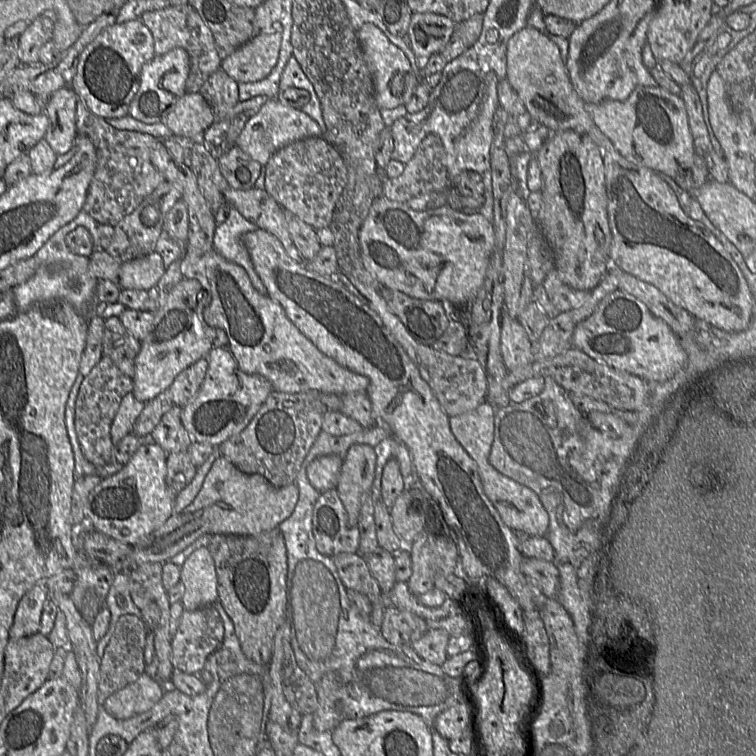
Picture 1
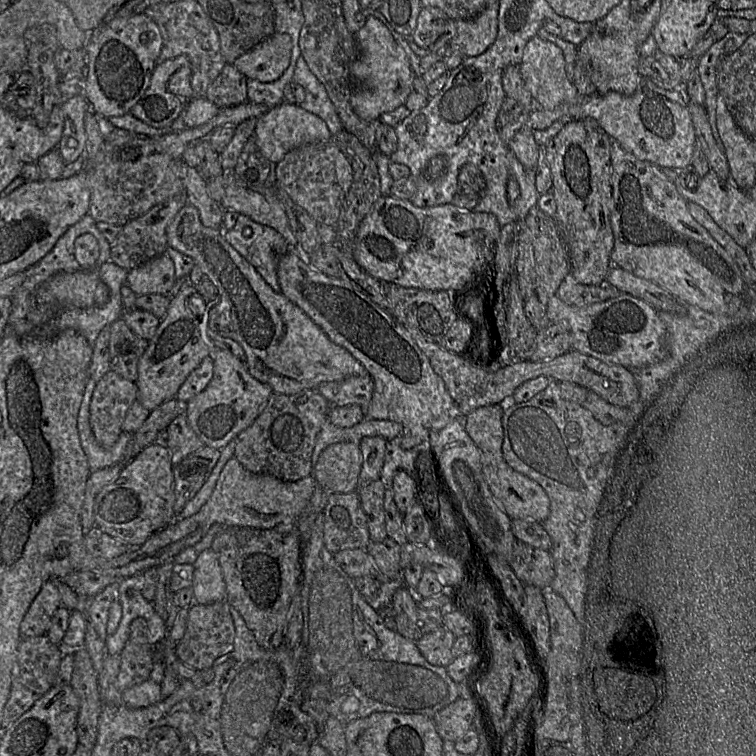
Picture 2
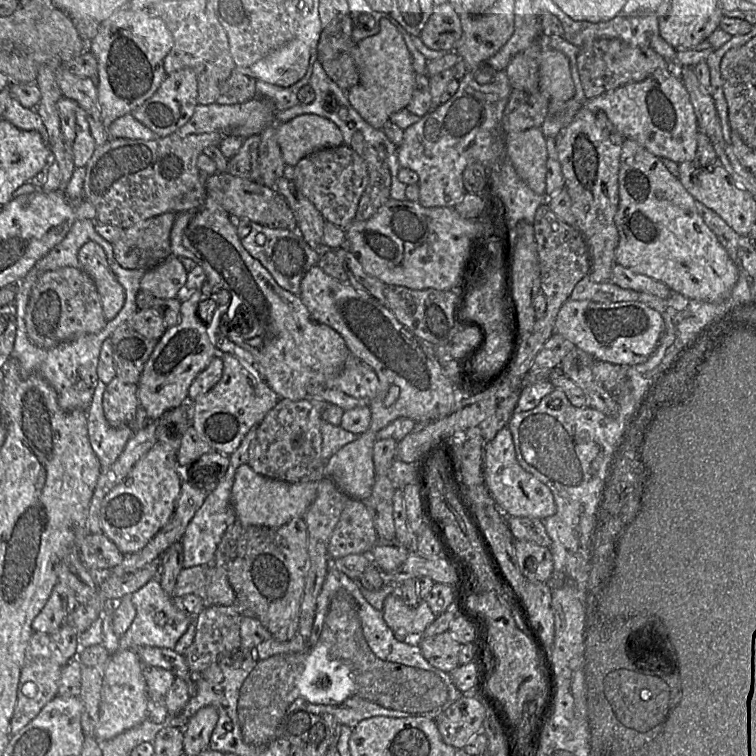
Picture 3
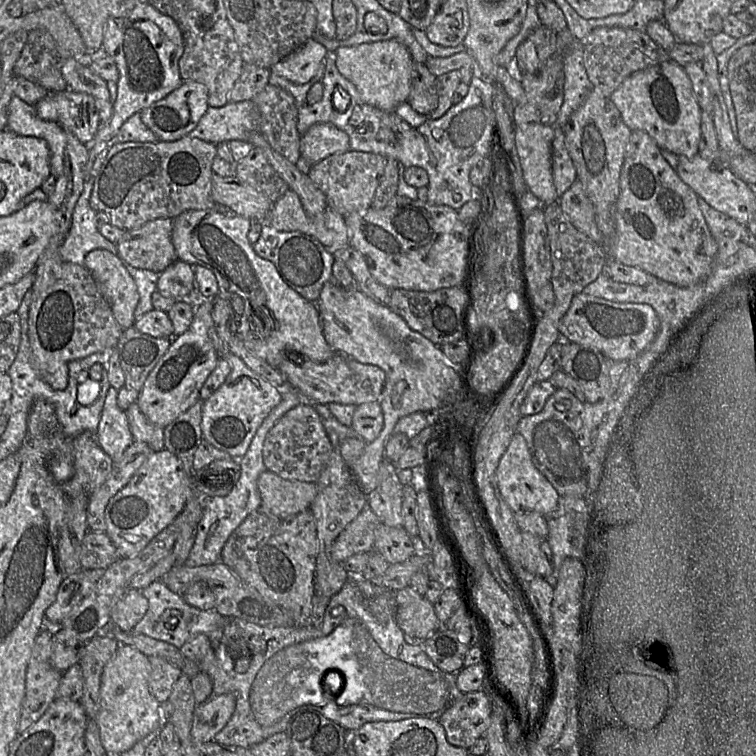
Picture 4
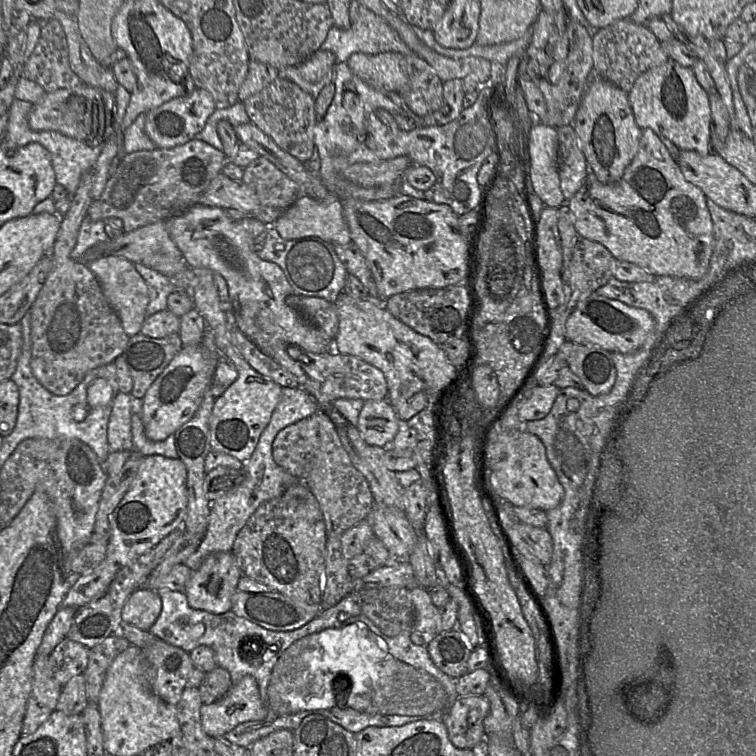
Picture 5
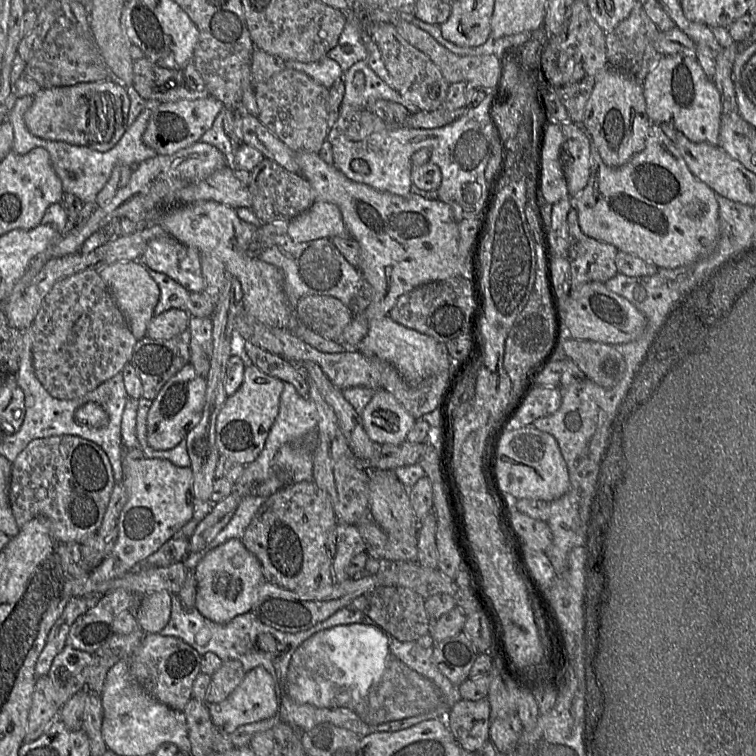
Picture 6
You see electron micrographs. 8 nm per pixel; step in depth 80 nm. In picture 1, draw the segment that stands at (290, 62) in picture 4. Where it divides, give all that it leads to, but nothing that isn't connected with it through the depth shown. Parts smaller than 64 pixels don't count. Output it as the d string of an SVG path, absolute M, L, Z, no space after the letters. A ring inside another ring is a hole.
M278 23L268 27L264 33L254 36L222 59L220 69L238 83L265 79L278 63L282 40L280 31Z

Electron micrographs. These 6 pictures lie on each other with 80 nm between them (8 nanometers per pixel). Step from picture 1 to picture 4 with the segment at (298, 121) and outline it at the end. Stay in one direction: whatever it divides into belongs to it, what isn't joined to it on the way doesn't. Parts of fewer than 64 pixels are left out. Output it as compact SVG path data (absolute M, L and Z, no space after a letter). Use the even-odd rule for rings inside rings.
M316 123L301 134L301 158L296 165L303 171L324 158L351 150L346 133L329 123Z

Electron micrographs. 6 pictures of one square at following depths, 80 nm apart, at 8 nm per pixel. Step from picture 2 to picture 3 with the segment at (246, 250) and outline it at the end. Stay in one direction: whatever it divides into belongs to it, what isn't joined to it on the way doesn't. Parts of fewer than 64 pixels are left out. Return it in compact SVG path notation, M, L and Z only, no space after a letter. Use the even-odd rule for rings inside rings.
M252 221L248 222L252 230L247 237L240 238L243 247L269 271L281 288L299 295L301 281L313 266L317 266L321 251L311 248L297 230L270 228Z

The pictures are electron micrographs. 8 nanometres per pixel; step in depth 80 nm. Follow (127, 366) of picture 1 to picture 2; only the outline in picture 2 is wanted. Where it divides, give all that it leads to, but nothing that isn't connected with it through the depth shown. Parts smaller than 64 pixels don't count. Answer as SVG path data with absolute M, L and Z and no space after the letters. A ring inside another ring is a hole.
M123 318L109 325L109 352L111 369L123 378L136 382L138 362L149 341L134 334Z

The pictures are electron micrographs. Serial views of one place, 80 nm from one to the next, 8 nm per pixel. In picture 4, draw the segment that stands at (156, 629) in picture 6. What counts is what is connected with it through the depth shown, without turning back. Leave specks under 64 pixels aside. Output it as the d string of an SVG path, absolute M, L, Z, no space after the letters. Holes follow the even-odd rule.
M129 589L111 610L111 626L124 632L131 631L144 617L149 602L142 590Z

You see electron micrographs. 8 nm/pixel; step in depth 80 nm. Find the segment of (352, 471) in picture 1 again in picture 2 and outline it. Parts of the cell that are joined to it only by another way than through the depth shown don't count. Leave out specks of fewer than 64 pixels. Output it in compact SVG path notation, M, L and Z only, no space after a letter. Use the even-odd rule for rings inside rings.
M366 437L359 445L363 459L360 472L361 486L380 479L387 441L381 437Z

